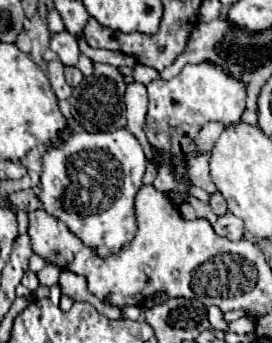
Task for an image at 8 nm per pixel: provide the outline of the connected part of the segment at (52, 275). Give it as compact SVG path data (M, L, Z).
M47 264L47 266L37 274L37 278L39 278L41 284L53 286L53 284L59 280L59 272L61 272L61 268L55 268L55 264Z

